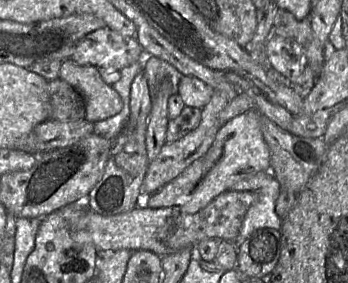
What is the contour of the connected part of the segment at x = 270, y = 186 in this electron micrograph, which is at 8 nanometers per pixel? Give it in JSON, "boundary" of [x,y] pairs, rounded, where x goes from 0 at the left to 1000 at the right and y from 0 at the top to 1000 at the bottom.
{"boundary":[[[782,611],[773,615],[767,643],[739,678],[739,707],[710,739],[684,830],[670,848],[678,880],[736,809],[805,813],[810,774],[790,749],[802,675],[805,650]]]}

